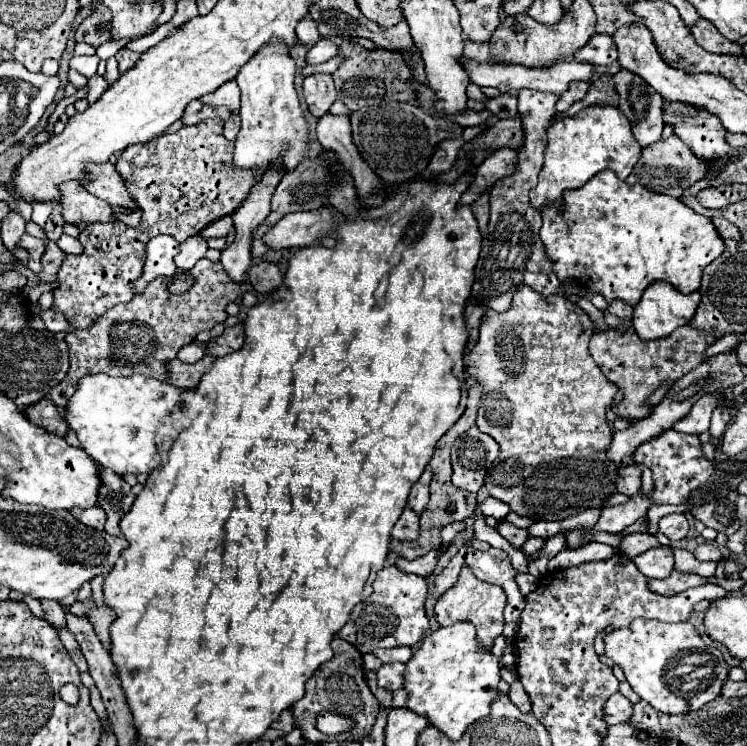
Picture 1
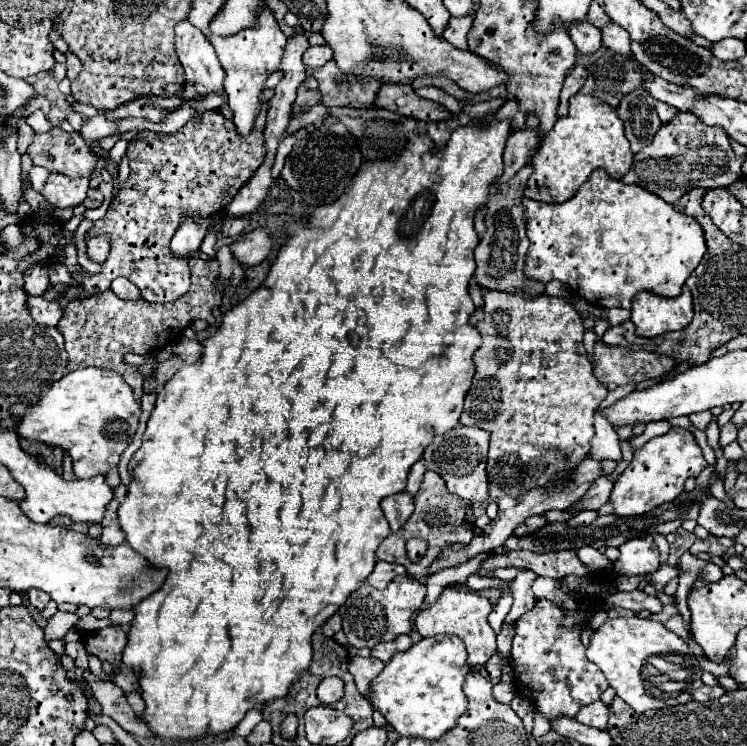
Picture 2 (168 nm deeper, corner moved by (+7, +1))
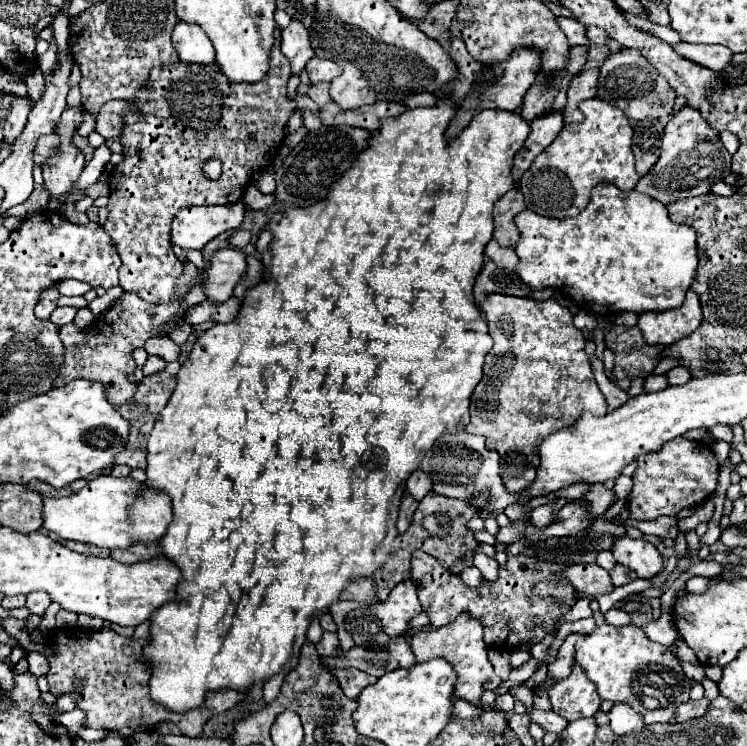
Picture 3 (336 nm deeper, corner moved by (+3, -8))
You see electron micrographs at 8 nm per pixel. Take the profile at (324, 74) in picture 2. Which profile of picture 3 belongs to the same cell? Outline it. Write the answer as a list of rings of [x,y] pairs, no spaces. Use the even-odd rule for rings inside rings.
[[[330,83],[310,85],[310,87],[308,87],[308,97],[310,97],[318,107],[322,107],[322,105],[326,105],[326,103],[332,101],[332,99],[330,99],[330,93],[328,93],[328,87],[330,87]]]

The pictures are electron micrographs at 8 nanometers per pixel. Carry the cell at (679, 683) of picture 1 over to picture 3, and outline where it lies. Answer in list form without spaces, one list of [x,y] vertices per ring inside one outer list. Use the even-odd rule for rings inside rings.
[[[600,625],[590,635],[576,643],[576,663],[586,677],[596,685],[602,699],[614,703],[628,703],[636,709],[646,725],[674,721],[676,707],[690,699],[692,681],[684,675],[678,659],[668,647],[650,641],[636,625]]]

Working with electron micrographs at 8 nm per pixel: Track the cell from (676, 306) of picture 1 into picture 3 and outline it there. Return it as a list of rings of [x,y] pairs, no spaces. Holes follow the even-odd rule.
[[[692,289],[686,293],[682,307],[660,313],[650,311],[638,317],[638,327],[648,345],[672,345],[682,337],[694,333],[700,323],[702,323],[702,307],[698,295]]]

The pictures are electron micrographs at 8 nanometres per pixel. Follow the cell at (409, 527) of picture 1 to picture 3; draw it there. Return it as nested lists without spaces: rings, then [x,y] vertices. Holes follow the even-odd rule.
[[[404,493],[402,503],[400,503],[400,509],[398,509],[398,521],[396,521],[398,533],[404,533],[404,531],[408,529],[408,525],[410,525],[410,515],[414,515],[416,507],[418,507],[418,501],[416,501],[412,495]]]

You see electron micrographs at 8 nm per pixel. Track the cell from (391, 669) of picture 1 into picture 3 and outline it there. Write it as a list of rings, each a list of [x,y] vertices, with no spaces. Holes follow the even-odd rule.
[[[348,667],[348,669],[334,669],[332,675],[334,675],[338,685],[342,687],[342,693],[348,699],[356,699],[364,687],[376,683],[376,677],[366,675],[364,671],[358,671],[358,669],[352,669],[352,667]]]

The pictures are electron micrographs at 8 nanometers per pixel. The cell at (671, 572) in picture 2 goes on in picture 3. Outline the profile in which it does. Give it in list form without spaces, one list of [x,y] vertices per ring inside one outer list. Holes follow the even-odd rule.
[[[661,614],[658,620],[648,623],[642,629],[650,640],[665,646],[672,645],[677,637],[673,617],[670,614]]]

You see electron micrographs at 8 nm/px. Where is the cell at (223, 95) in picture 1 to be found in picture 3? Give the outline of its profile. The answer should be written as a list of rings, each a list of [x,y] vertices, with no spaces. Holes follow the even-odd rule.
[[[178,21],[172,33],[172,45],[184,63],[210,65],[216,59],[216,53],[208,35],[196,23]]]

